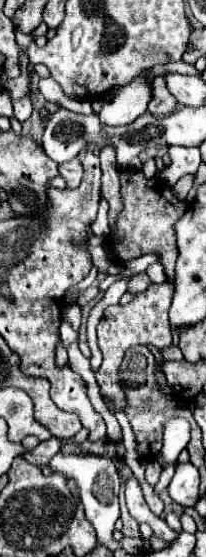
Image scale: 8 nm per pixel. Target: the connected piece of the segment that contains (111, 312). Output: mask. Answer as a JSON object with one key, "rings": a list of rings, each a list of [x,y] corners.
{"rings":[[[165,280],[163,284],[151,284],[145,292],[137,294],[135,300],[129,302],[127,306],[117,304],[117,306],[105,308],[105,314],[97,326],[97,338],[99,338],[99,348],[103,352],[103,364],[95,372],[95,378],[101,388],[101,394],[109,396],[115,402],[115,406],[119,408],[125,406],[125,398],[121,394],[123,392],[121,382],[117,376],[117,368],[121,364],[125,350],[137,344],[145,344],[153,348],[167,348],[171,344],[171,328],[167,318],[171,300],[173,300],[173,280]]]}

